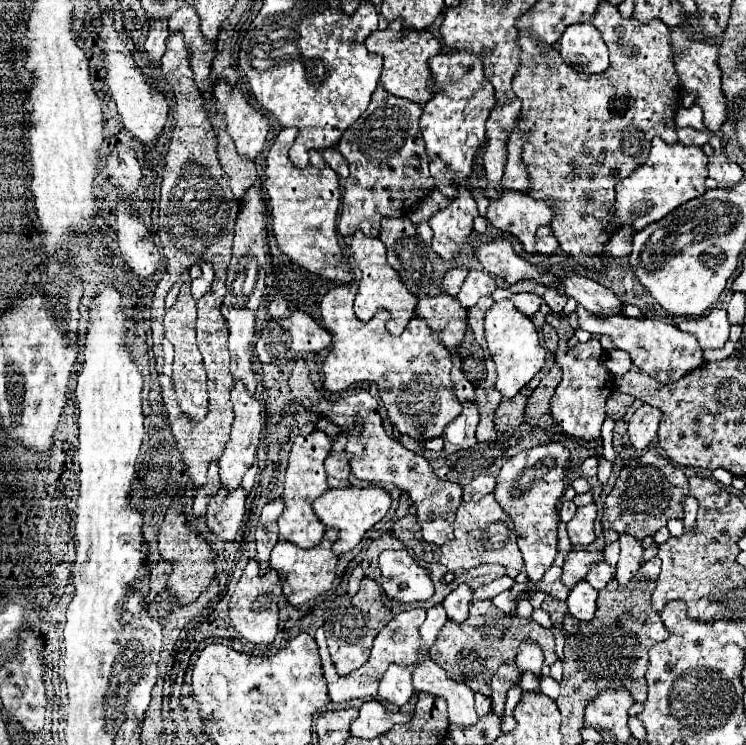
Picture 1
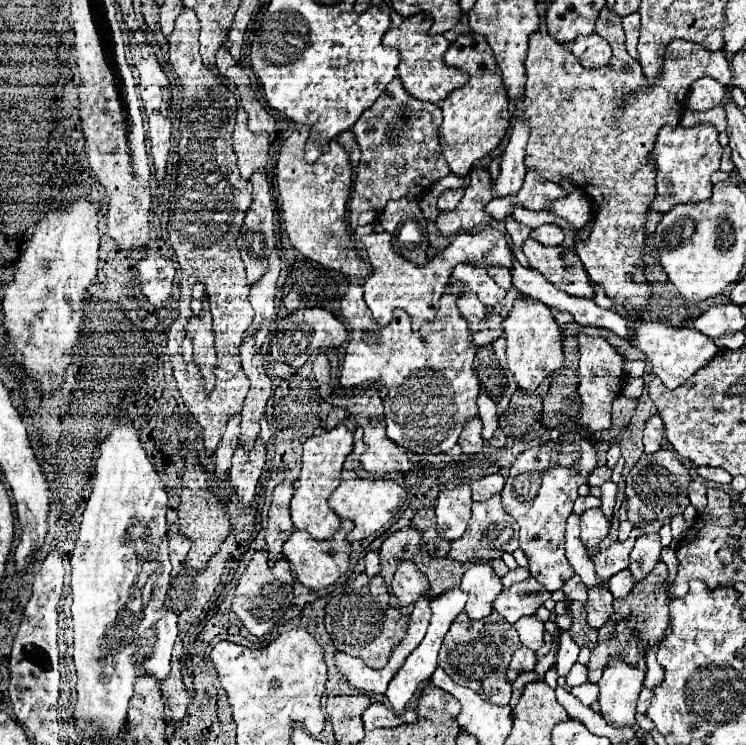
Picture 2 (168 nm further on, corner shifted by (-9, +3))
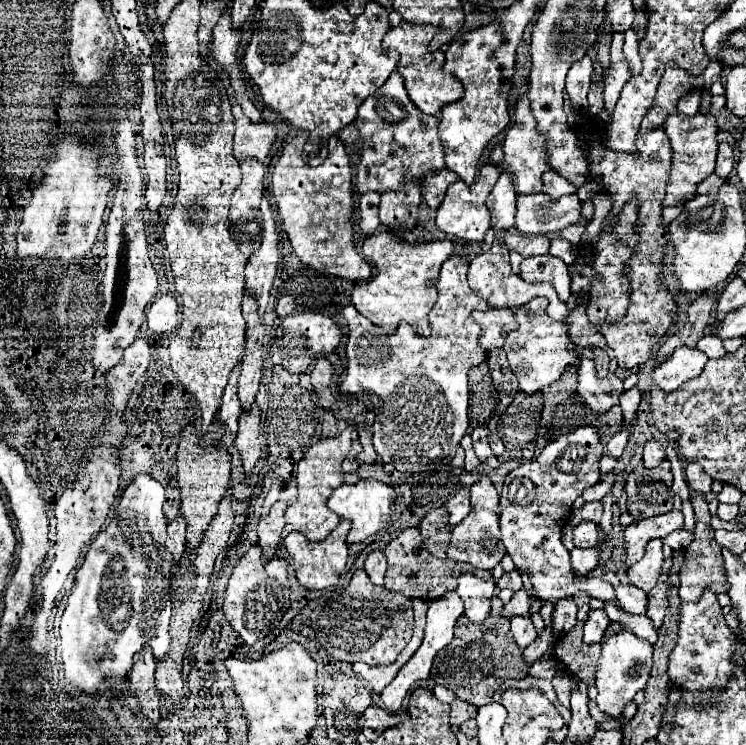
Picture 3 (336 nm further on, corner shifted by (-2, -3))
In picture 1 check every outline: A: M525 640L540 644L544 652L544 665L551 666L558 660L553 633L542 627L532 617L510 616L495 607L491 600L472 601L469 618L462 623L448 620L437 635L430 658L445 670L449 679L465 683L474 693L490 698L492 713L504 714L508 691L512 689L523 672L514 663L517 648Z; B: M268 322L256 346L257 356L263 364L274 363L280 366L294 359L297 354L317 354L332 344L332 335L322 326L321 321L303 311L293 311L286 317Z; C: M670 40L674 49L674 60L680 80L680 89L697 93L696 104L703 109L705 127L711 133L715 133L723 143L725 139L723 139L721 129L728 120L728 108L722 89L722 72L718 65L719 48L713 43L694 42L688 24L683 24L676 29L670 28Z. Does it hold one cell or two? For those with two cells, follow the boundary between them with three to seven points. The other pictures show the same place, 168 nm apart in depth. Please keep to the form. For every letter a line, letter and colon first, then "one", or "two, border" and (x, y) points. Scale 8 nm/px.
A: two, border (513, 663), (502, 664), (492, 674), (489, 682), (490, 697)
B: one
C: one

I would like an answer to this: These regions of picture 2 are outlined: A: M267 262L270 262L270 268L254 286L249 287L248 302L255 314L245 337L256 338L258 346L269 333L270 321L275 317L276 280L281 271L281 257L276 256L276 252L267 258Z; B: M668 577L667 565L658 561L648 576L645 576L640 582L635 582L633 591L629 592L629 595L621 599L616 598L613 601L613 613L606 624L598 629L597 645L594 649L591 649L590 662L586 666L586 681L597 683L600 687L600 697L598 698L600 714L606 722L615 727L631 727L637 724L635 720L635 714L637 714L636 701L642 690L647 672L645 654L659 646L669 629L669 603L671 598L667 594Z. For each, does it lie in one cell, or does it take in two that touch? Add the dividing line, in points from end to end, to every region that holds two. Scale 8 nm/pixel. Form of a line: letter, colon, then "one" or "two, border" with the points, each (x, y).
A: one
B: two, border (644, 655), (642, 653), (630, 663), (620, 656), (614, 656), (605, 665), (597, 683)

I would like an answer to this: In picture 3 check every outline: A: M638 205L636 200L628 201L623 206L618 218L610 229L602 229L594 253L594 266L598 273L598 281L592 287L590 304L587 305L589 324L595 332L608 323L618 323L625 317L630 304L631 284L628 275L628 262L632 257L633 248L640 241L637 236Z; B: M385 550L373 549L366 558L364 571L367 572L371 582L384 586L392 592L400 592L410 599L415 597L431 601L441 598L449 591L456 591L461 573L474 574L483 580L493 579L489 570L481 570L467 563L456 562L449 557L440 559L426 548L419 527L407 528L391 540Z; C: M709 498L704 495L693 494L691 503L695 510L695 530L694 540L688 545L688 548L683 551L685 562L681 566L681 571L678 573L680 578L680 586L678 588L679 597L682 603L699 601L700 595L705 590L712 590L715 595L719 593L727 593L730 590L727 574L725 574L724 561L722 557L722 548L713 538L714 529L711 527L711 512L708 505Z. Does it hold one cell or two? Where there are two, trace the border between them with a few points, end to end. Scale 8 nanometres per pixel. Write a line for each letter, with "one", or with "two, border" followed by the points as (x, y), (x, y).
A: one
B: two, border (384, 551), (387, 562), (383, 579), (384, 585)
C: one

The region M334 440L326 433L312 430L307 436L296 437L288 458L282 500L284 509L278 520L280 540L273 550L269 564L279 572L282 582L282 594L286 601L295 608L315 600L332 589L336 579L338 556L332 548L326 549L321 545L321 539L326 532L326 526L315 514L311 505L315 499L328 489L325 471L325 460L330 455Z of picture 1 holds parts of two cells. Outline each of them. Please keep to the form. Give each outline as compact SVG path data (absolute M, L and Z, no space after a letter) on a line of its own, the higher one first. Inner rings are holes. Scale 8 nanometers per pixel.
M314 429L307 436L296 437L289 453L289 462L284 479L284 491L282 493L284 509L278 520L280 540L289 541L289 543L307 549L320 545L326 532L326 526L317 517L311 505L328 489L328 475L326 475L324 463L327 456L330 455L329 451L331 451L333 443L334 440L329 439L326 433Z
M279 540L270 555L269 564L272 569L279 572L282 594L291 606L303 606L332 589L338 564L338 556L333 553L332 548L326 549L320 544L307 549L289 541Z

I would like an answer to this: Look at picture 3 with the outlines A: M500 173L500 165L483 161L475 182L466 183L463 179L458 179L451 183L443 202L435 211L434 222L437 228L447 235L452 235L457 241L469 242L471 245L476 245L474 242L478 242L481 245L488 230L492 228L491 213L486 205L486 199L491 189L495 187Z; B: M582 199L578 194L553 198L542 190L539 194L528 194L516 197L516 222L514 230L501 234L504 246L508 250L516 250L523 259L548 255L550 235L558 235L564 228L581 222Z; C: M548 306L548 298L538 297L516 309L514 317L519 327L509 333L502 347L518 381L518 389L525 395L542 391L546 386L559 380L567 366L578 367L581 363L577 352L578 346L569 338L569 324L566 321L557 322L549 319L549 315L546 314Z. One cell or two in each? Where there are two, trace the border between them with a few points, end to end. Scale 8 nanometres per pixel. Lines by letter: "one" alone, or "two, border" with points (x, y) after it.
A: one
B: two, border (514, 230), (526, 234), (546, 234), (548, 236)
C: one

